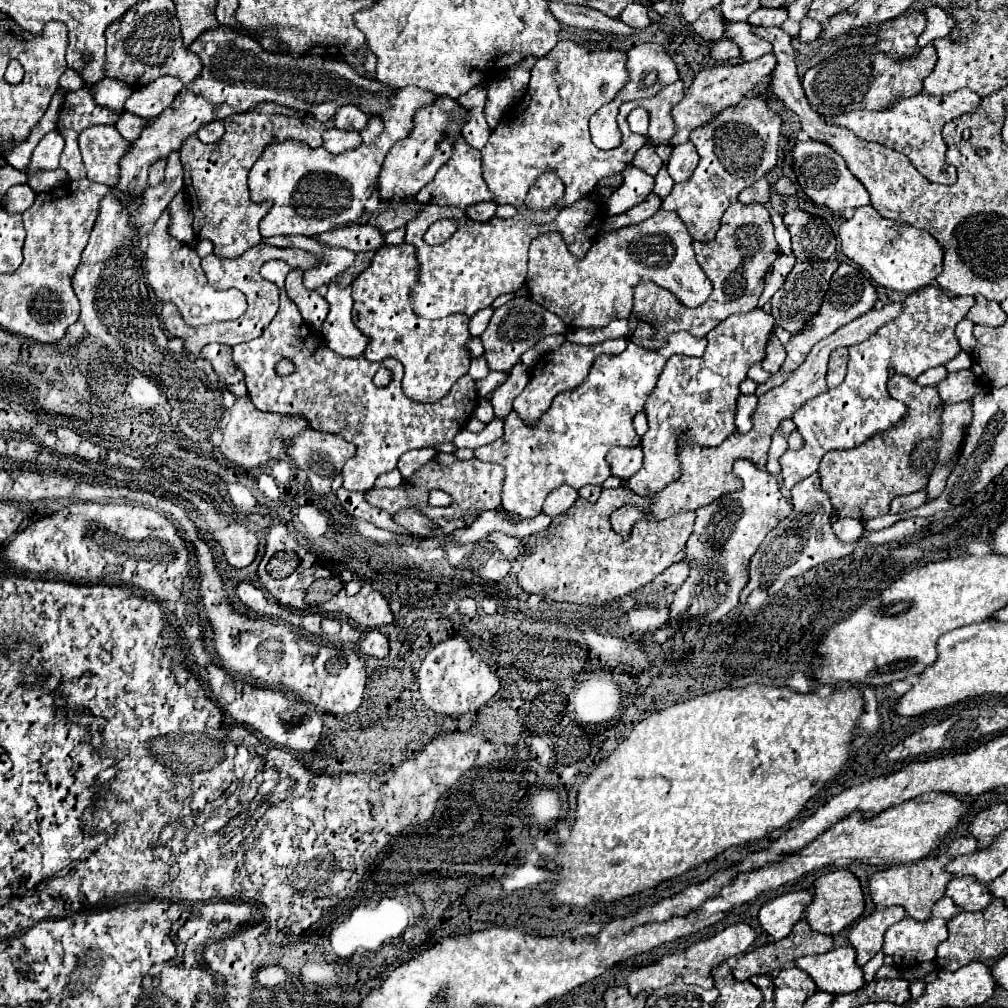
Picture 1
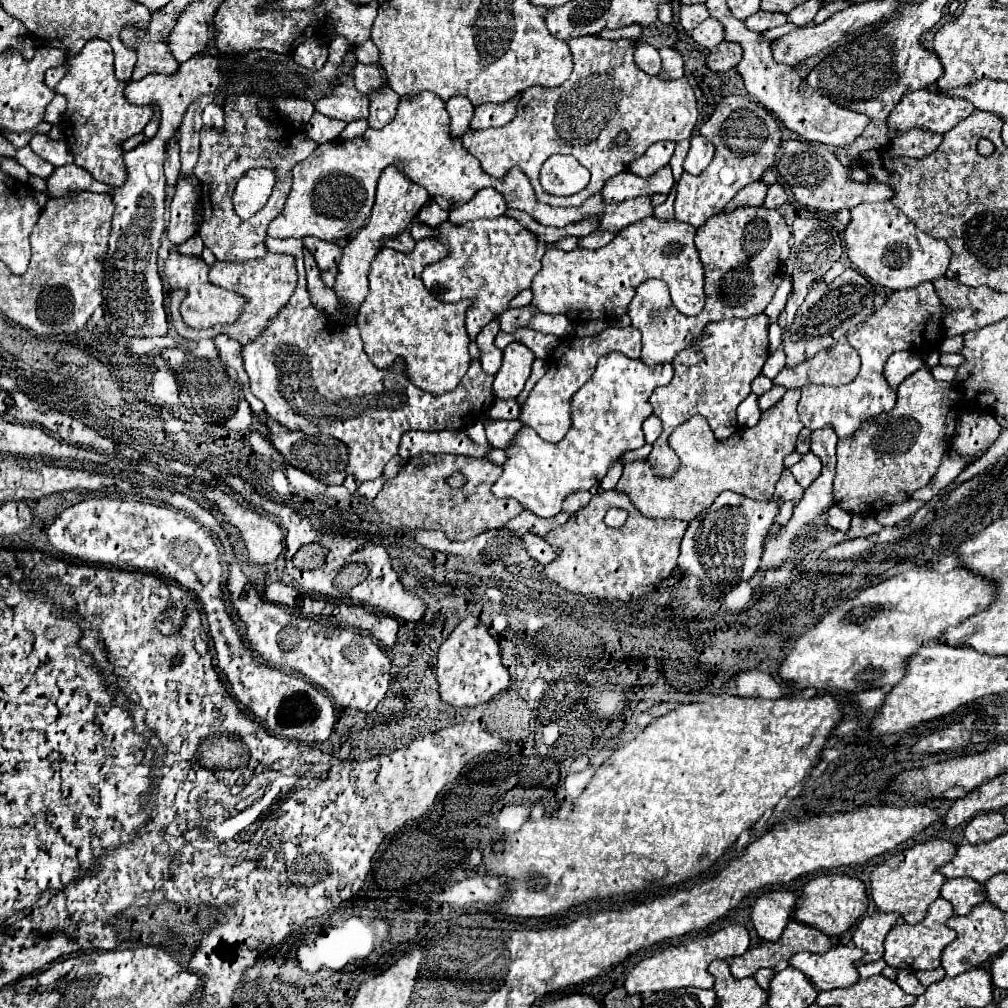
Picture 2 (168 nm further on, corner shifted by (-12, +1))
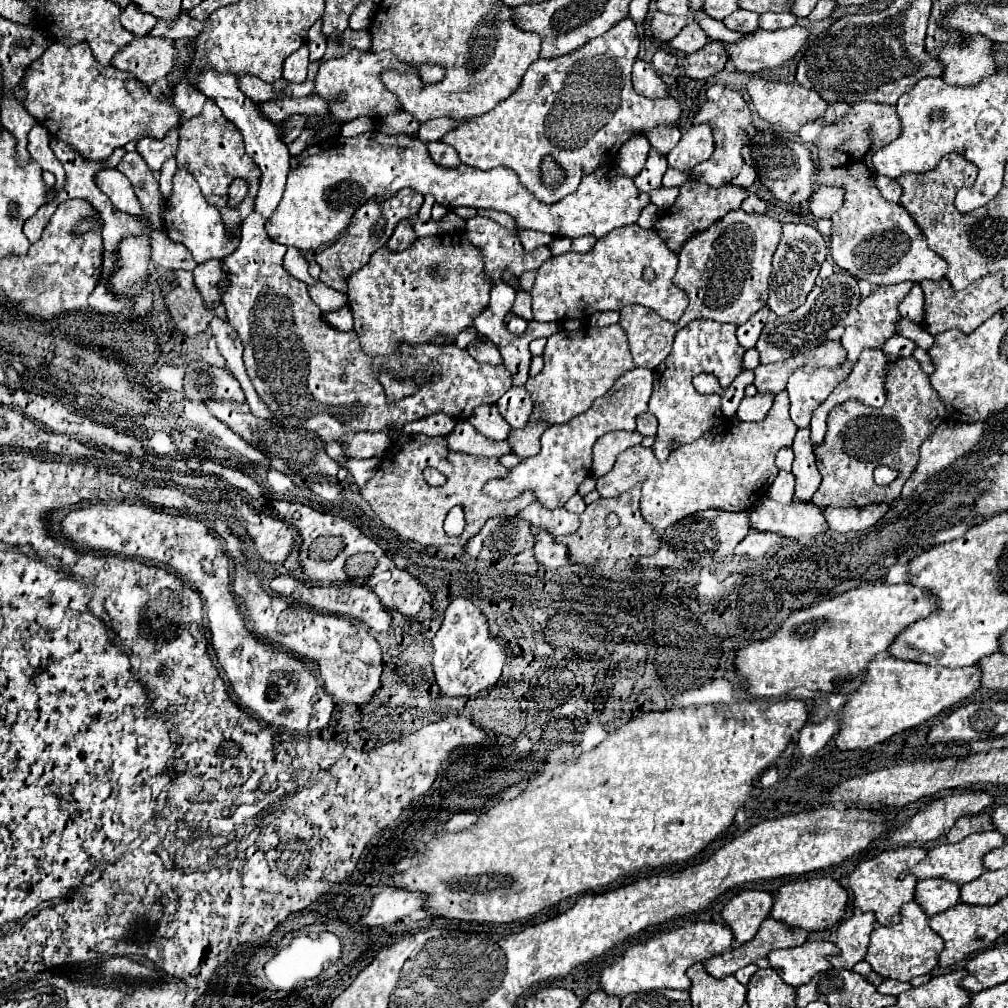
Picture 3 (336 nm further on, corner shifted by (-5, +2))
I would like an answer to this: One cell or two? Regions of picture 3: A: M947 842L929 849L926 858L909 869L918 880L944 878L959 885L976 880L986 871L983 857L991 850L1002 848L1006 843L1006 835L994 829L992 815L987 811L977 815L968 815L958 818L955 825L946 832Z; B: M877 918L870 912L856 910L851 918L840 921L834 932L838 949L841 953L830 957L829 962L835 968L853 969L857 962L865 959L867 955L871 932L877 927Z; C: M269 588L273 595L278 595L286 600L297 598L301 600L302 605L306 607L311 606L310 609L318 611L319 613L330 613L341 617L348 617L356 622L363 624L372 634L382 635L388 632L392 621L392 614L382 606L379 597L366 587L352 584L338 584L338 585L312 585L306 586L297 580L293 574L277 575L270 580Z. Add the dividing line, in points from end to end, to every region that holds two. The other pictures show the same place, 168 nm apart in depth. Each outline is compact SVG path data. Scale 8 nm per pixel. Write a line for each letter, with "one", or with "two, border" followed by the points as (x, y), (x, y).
A: two, border (993, 829), (971, 833), (958, 842), (947, 841)
B: one
C: one

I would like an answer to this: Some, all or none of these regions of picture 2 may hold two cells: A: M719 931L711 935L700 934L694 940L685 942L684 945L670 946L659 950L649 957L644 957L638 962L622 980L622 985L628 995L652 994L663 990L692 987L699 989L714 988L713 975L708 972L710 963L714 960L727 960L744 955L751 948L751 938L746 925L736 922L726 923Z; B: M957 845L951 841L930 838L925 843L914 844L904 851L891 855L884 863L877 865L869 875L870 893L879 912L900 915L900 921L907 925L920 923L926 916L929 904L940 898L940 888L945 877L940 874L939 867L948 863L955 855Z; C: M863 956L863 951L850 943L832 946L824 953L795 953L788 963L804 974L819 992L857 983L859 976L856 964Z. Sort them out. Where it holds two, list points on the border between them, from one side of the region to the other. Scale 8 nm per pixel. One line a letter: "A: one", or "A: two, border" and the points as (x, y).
A: one
B: one
C: one

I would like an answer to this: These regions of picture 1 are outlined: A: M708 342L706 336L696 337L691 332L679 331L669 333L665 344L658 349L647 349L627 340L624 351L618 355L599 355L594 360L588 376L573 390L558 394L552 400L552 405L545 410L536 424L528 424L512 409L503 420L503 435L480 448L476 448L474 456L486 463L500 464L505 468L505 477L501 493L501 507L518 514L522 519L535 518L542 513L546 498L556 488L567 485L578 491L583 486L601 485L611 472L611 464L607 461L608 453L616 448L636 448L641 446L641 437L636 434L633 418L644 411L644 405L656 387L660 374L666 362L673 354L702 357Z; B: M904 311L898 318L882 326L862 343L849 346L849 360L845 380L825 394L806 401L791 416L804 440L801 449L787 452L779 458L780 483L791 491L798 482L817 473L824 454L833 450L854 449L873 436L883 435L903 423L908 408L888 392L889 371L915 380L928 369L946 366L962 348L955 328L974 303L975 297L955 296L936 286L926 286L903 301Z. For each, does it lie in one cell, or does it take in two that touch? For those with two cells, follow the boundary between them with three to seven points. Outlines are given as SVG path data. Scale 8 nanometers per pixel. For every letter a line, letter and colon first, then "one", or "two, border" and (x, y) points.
A: one
B: one

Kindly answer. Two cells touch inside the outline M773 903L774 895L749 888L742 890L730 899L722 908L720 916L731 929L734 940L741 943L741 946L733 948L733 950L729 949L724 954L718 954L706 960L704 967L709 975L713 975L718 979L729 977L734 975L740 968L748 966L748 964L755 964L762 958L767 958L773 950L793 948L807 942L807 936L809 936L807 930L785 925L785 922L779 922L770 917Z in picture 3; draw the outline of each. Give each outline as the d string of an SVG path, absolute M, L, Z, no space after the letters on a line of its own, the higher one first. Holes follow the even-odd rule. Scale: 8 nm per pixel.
M748 888L734 895L722 908L720 916L731 929L734 940L739 943L749 942L750 939L755 938L755 935L757 935L762 922L766 918L770 918L773 903L774 895L771 895L769 892Z
M766 918L762 922L755 938L741 943L739 947L729 949L724 954L709 958L704 963L705 970L715 978L723 979L734 975L737 970L755 964L767 958L773 950L793 948L807 942L809 933L804 928L785 925L774 918Z

